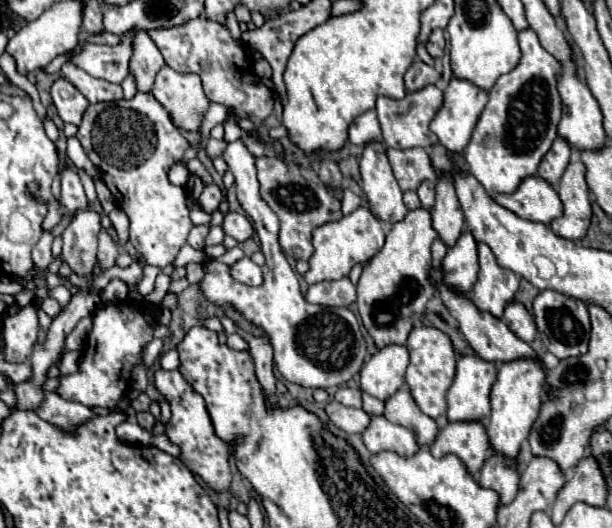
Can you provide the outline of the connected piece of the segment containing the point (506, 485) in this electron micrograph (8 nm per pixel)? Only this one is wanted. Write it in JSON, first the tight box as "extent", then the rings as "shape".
{"extent":[478,454,520,506],"shape":[[[494,454],[490,460],[484,462],[478,478],[478,484],[482,484],[482,488],[498,492],[500,506],[510,504],[510,500],[514,500],[514,496],[518,494],[518,482],[520,476],[516,472],[516,464],[508,464],[498,454]]]}

